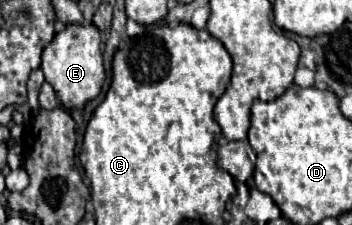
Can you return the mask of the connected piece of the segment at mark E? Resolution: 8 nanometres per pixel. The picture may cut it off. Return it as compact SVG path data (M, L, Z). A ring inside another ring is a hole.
M68 24L60 30L52 42L42 52L42 72L46 82L52 84L58 100L66 110L82 108L88 100L100 94L104 82L104 66L102 66L102 40L100 30L94 24Z

